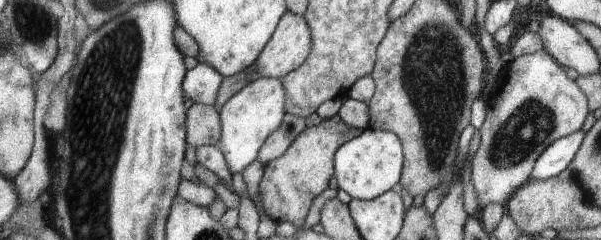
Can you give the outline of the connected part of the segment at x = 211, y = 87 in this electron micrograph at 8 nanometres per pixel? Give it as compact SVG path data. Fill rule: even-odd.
M199 62L193 69L187 70L182 83L183 91L195 104L216 105L223 76L205 62Z

